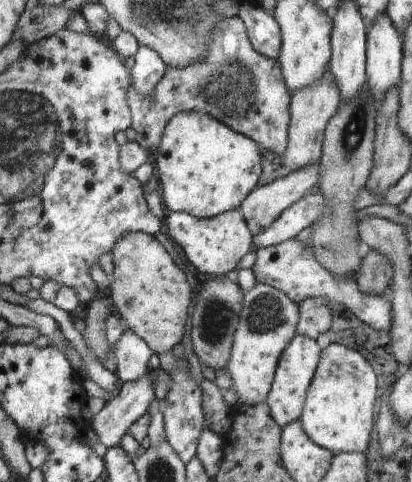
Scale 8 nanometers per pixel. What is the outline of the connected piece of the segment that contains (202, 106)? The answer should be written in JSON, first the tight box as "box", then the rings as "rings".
{"box":[126,16,293,158],"rings":[[[238,16],[225,17],[216,27],[212,33],[212,41],[208,45],[208,55],[200,63],[193,63],[186,67],[172,67],[167,65],[161,80],[157,83],[150,95],[139,94],[139,91],[131,85],[129,92],[126,94],[129,99],[130,111],[134,115],[132,118],[132,127],[136,132],[136,141],[139,143],[141,148],[144,148],[147,152],[149,150],[159,148],[161,140],[164,136],[164,130],[171,121],[171,118],[177,116],[181,112],[192,111],[193,109],[199,112],[211,115],[213,118],[218,119],[222,123],[226,123],[228,127],[233,129],[239,134],[245,135],[247,138],[253,139],[259,146],[263,146],[264,149],[270,150],[271,152],[277,153],[281,158],[286,153],[286,146],[289,144],[289,128],[290,128],[290,102],[293,98],[293,92],[290,87],[286,85],[286,81],[282,75],[282,67],[278,64],[277,60],[267,58],[266,55],[259,53],[259,51],[253,46],[250,41],[249,32],[246,30],[246,25]]]}

